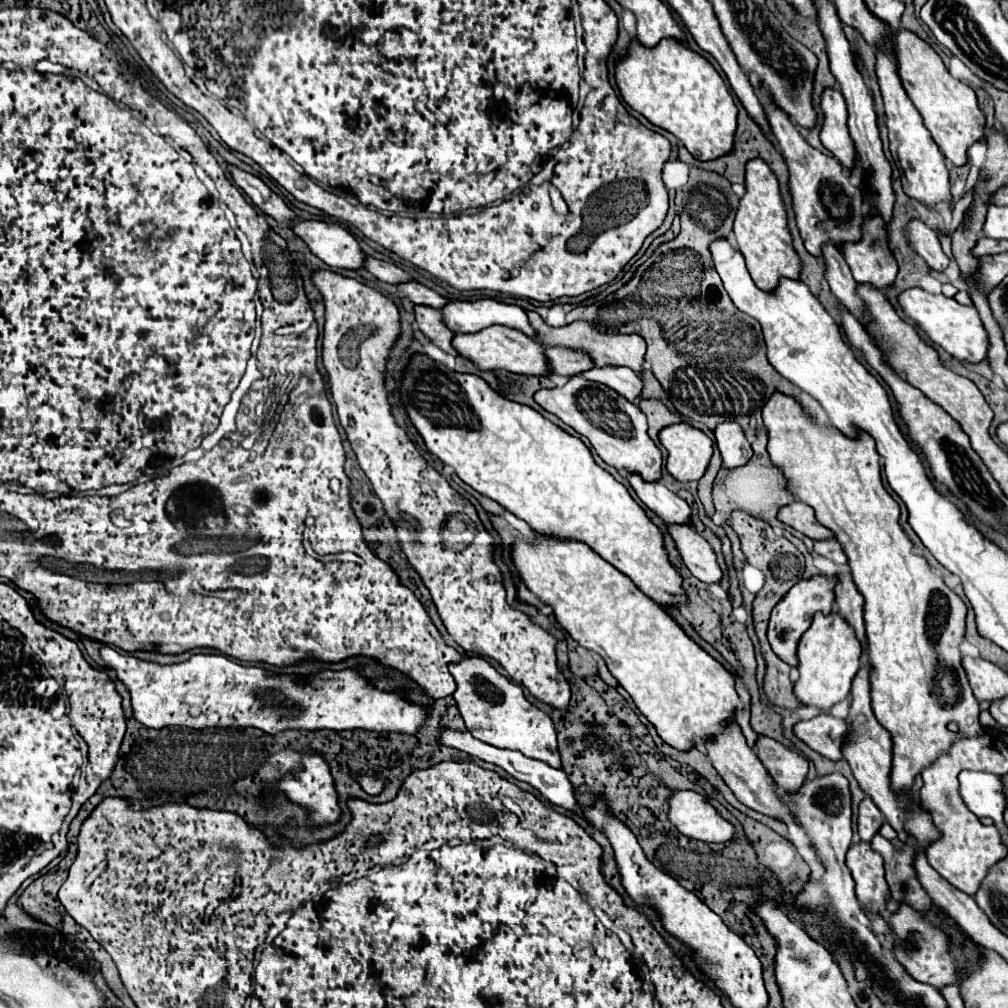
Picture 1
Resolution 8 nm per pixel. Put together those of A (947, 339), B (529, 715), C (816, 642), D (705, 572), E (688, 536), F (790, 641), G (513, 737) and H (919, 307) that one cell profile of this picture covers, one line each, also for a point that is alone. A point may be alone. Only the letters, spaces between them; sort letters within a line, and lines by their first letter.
A H
B G
C
D E
F

